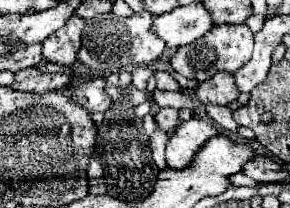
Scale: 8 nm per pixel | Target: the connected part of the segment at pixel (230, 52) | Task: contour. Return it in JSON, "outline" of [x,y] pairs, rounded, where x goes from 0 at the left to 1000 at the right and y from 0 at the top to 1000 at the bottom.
{"outline":[[[779,111],[779,120],[738,120],[703,178],[683,197],[614,226],[600,274],[586,284],[586,313],[607,351],[676,380],[676,389],[710,389],[752,341],[793,341],[807,351],[821,322],[834,322],[869,264],[869,149],[841,111]]]}

